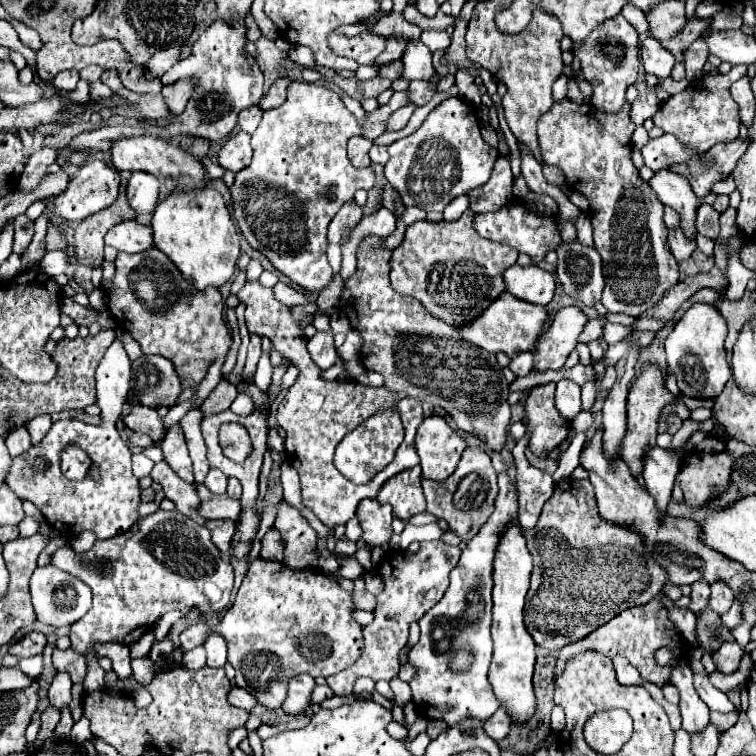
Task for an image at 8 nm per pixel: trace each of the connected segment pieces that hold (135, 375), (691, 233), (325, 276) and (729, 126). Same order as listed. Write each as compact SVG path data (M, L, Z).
M141 356L131 364L131 390L143 406L173 406L183 392L173 364L163 356Z
M659 170L653 174L649 180L649 186L657 194L657 198L665 204L675 208L681 214L681 230L685 232L687 238L695 238L695 214L697 208L702 204L713 204L717 195L710 193L702 202L695 198L689 182L681 174L673 174L671 170Z
M291 82L287 90L287 100L273 110L265 110L259 128L251 136L253 160L247 168L235 174L231 186L233 198L233 216L249 242L251 248L259 250L281 274L291 282L299 284L311 294L319 294L333 278L331 266L327 262L327 226L343 202L351 202L353 194L363 188L375 188L373 168L355 168L347 158L347 140L355 134L361 134L361 128L372 128L372 140L386 131L386 120L391 112L409 104L407 92L395 92L389 104L369 114L369 120L361 126L355 116L345 108L337 92L309 82Z
M733 66L729 74L705 74L697 82L689 84L683 92L671 96L667 102L659 106L653 116L655 126L663 128L665 132L673 134L685 146L691 146L695 152L707 152L719 142L731 142L739 136L739 106L733 100L729 88L735 80L747 74L747 66Z

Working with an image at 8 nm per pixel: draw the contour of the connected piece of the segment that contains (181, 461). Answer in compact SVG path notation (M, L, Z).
M175 424L167 430L161 450L163 450L163 460L177 472L177 476L191 484L193 470L191 470L191 458L189 458L189 450L187 450L187 442L185 442L181 424Z

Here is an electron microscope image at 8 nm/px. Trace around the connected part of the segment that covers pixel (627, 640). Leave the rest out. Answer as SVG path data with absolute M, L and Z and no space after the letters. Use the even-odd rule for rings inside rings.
M653 598L653 600L647 602L647 604L633 606L633 608L625 610L625 612L621 612L619 616L615 616L615 618L609 620L607 624L599 626L599 628L597 628L595 632L591 632L589 636L585 636L585 638L581 638L581 640L571 642L571 644L567 644L565 648L561 648L561 652L559 652L559 656L557 656L555 674L561 674L565 662L567 662L569 658L573 658L575 654L579 654L581 650L597 650L597 652L601 652L601 654L605 654L605 656L609 656L609 658L613 658L615 654L625 656L625 658L639 670L639 674L641 674L643 680L653 682L653 684L657 684L657 686L663 686L663 684L669 680L669 666L665 666L665 668L657 666L653 654L655 654L657 648L663 648L663 646L675 648L679 654L685 650L683 642L673 642L673 640L671 640L671 634L673 634L673 632L675 632L675 626L667 620L667 612L665 612L661 600L659 600L659 598Z

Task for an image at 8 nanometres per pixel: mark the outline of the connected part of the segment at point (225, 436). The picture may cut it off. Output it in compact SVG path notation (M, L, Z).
M235 422L221 426L219 442L221 442L225 456L235 462L243 462L247 458L247 454L251 452L251 440L249 440L247 430Z

